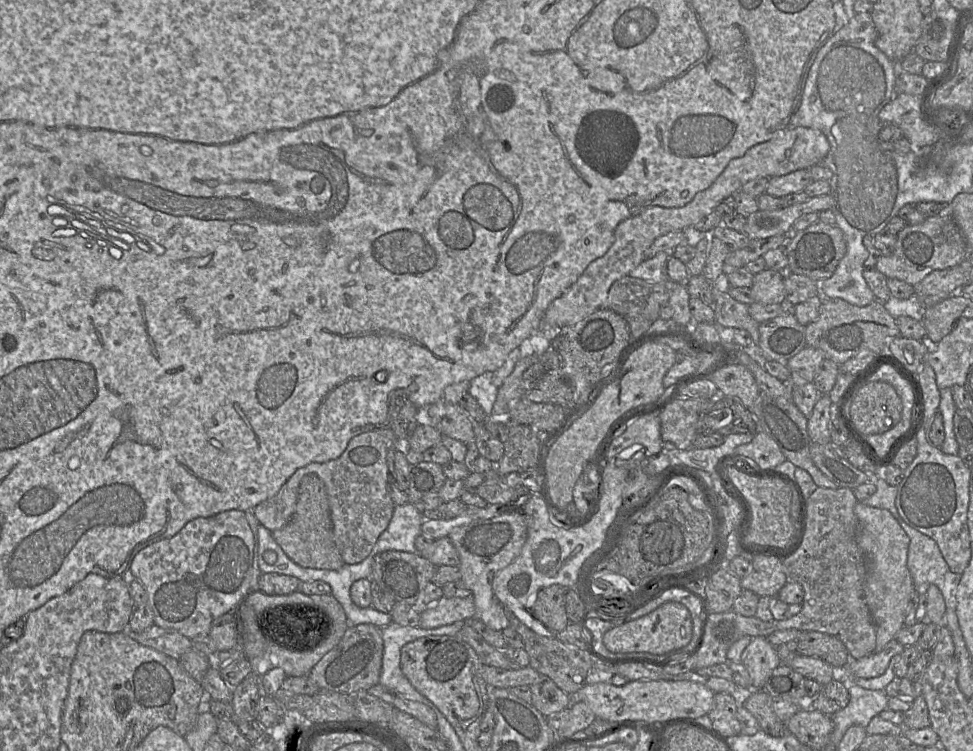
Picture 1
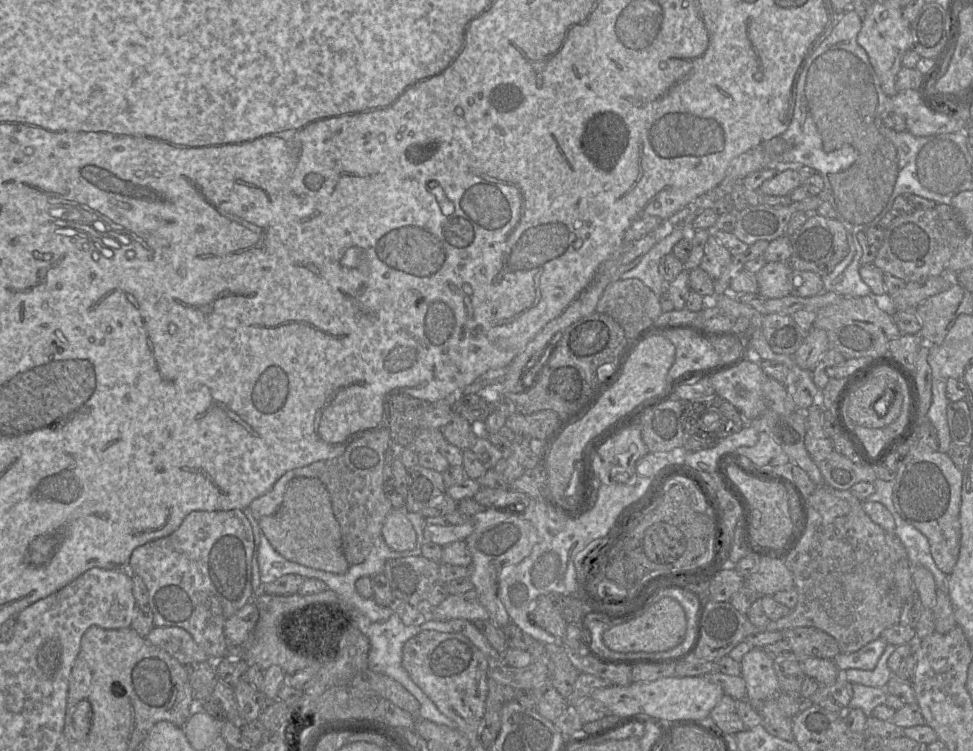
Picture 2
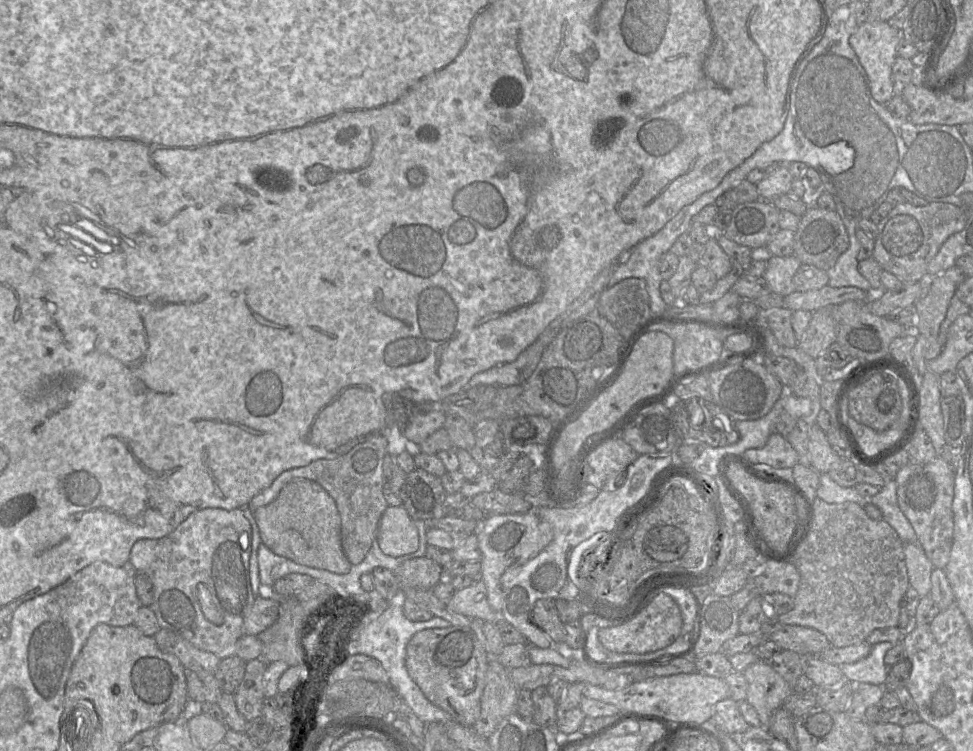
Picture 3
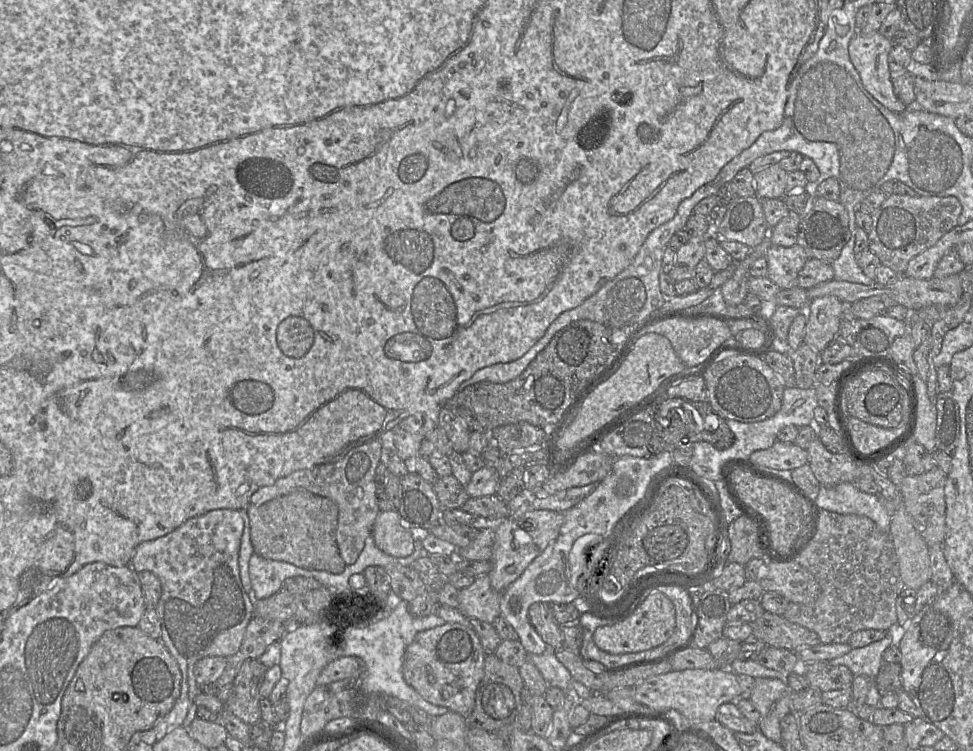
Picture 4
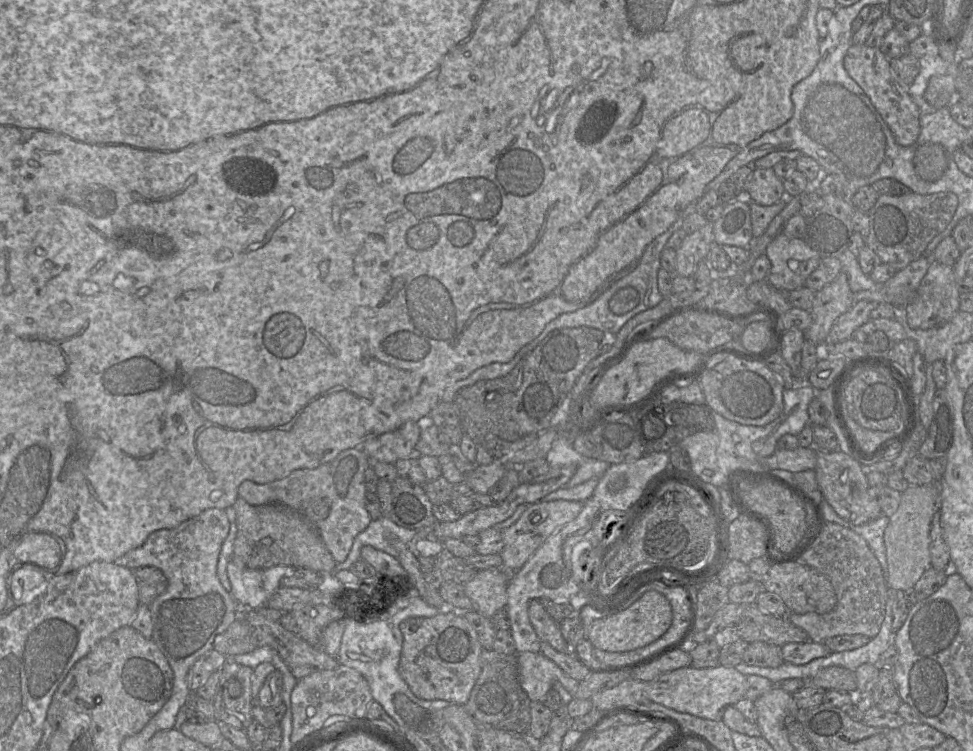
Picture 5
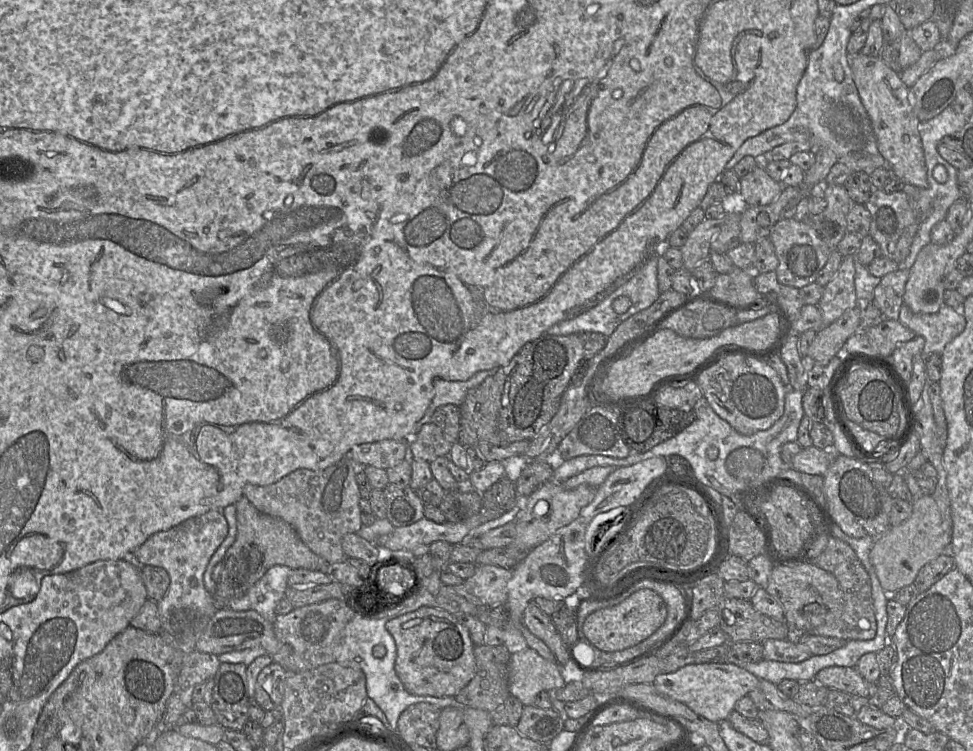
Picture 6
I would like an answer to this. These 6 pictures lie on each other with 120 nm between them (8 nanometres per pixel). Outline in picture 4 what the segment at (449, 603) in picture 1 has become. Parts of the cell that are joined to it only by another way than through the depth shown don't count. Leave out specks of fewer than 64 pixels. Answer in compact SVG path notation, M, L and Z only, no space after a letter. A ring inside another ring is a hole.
M481 575L470 586L459 590L458 609L467 619L493 624L500 616L500 596L492 588L488 575Z

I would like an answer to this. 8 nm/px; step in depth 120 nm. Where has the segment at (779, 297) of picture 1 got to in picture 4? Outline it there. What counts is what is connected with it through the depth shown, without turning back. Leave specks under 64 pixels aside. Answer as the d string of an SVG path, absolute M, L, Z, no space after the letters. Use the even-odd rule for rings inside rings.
M771 245L765 252L768 264L767 277L780 289L798 286L798 274L809 259L803 247Z

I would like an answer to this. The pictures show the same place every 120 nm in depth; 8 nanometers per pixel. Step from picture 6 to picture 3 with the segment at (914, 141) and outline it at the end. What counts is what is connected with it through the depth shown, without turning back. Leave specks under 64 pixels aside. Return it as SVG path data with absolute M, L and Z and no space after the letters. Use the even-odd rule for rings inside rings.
M866 21L849 38L850 46L867 73L871 94L881 105L887 104L898 91L893 80L892 66L898 56L898 44L902 38L902 31L891 27L886 21Z

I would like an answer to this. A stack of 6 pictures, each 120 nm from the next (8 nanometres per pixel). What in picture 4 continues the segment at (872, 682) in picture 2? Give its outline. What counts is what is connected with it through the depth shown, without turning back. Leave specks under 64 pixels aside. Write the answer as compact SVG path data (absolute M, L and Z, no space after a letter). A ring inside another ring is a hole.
M896 622L890 627L883 639L861 648L853 648L845 655L821 662L827 662L832 666L846 666L854 676L863 675L874 681L883 663L883 652L892 644L897 644L895 632L898 632L899 641L905 630L906 625L902 627Z

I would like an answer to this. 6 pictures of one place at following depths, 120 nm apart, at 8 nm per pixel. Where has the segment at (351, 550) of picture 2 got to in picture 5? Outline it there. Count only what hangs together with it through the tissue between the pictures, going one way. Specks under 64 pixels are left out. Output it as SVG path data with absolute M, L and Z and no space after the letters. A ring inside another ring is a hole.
M362 448L342 451L333 461L314 469L297 469L287 477L268 484L244 481L238 489L239 497L250 505L281 504L303 514L314 524L326 548L336 563L347 559L355 537L372 521L366 506L365 470L371 460Z

